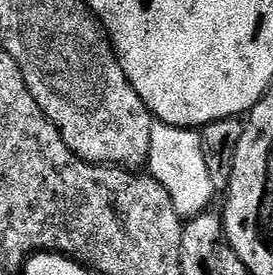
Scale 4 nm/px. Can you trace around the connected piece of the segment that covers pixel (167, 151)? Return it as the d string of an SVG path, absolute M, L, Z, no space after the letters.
M154 122L147 171L155 181L159 181L159 185L163 185L163 189L167 189L167 197L171 197L171 205L175 205L175 213L179 213L182 220L191 220L214 206L215 192L211 173L207 173L207 161L203 158L200 130Z

